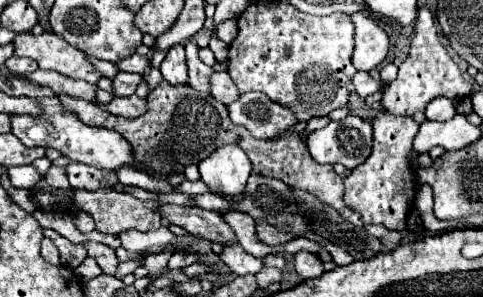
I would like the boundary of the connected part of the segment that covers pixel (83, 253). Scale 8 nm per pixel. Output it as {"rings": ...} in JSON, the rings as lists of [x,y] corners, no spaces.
{"rings":[[[43,228],[43,234],[45,237],[52,239],[57,245],[61,255],[61,263],[65,267],[74,269],[88,256],[87,250],[82,244],[71,243],[68,239],[51,229]]]}

